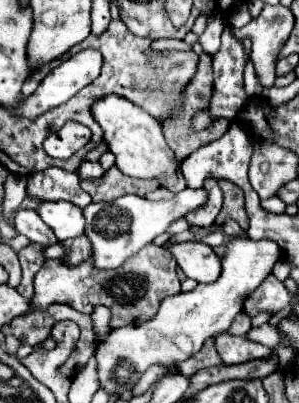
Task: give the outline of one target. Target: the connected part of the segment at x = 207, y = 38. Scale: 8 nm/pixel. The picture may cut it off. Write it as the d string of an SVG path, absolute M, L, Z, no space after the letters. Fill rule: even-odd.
M209 16L205 32L199 36L199 44L203 46L205 52L215 54L221 46L221 34L223 34L223 24L225 16Z

